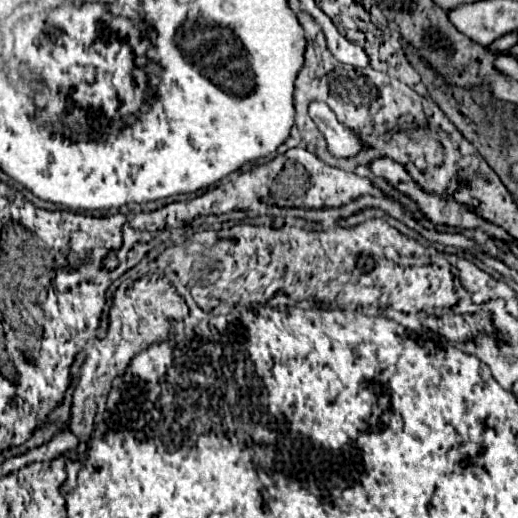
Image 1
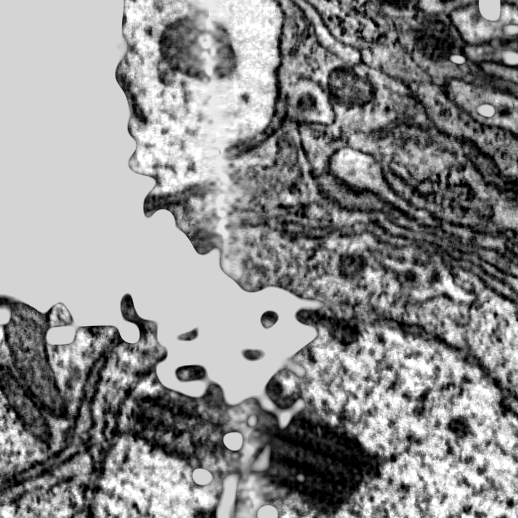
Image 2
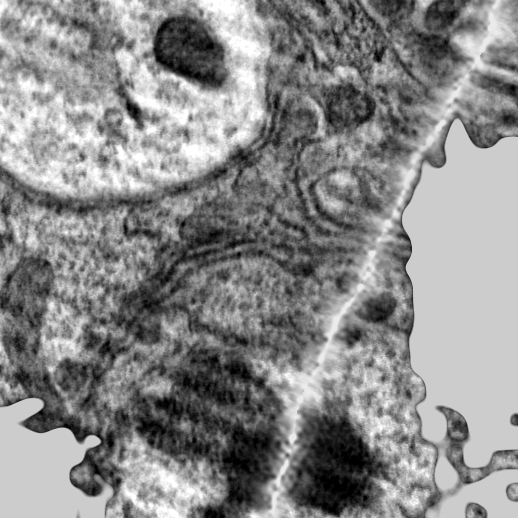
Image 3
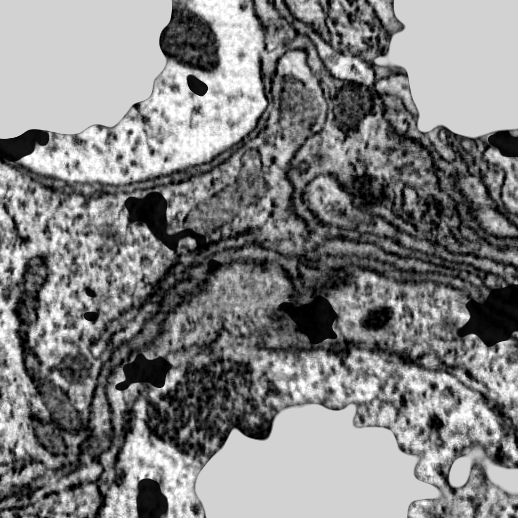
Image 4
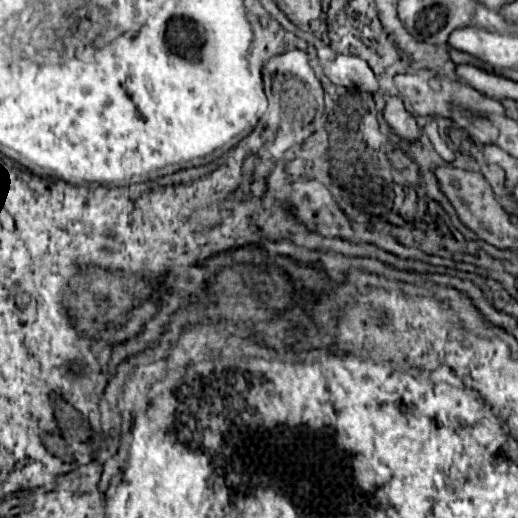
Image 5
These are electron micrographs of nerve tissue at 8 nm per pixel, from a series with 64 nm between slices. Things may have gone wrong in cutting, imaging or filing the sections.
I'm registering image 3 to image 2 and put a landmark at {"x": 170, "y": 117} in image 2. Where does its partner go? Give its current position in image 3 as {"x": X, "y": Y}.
{"x": 165, "y": 117}

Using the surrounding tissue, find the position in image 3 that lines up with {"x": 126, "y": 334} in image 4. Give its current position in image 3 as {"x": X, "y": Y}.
{"x": 123, "y": 342}

